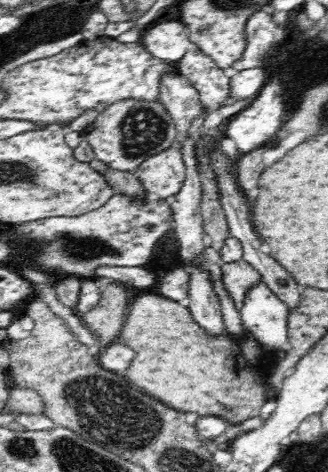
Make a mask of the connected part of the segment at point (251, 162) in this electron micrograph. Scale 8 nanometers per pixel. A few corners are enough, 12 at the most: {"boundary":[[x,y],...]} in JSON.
{"boundary":[[274,142],[238,156],[235,172],[247,201],[259,195],[263,151]]}

